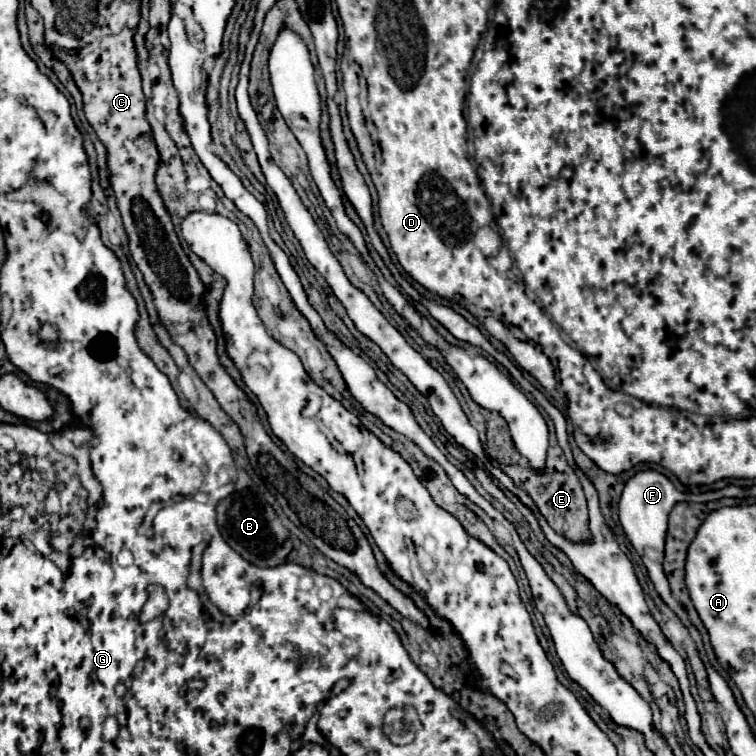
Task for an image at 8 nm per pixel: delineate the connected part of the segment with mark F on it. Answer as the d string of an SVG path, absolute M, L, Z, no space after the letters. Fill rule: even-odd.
M642 471L642 473L636 473L634 477L628 479L624 491L622 491L622 499L618 503L618 515L620 523L622 523L622 529L626 531L626 537L630 539L632 547L636 549L636 553L642 557L646 569L650 571L650 579L658 591L658 595L664 599L664 603L682 619L682 623L688 627L690 635L694 635L694 641L700 645L700 633L698 629L690 623L688 619L688 613L684 611L684 607L672 597L670 589L668 589L668 579L662 571L662 561L664 561L664 541L666 541L666 531L668 531L668 515L672 511L672 507L678 502L697 502L707 503L710 501L716 501L721 498L745 498L747 491L735 485L729 485L721 490L714 490L699 494L684 493L676 491L676 487L670 481L668 477L664 477L662 473L658 471Z

